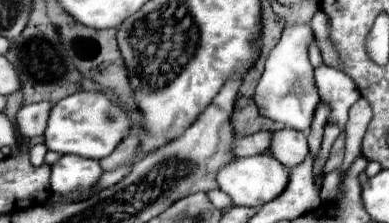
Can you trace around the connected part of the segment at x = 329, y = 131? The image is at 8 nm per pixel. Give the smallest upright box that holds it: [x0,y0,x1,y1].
[314,67,360,175]

